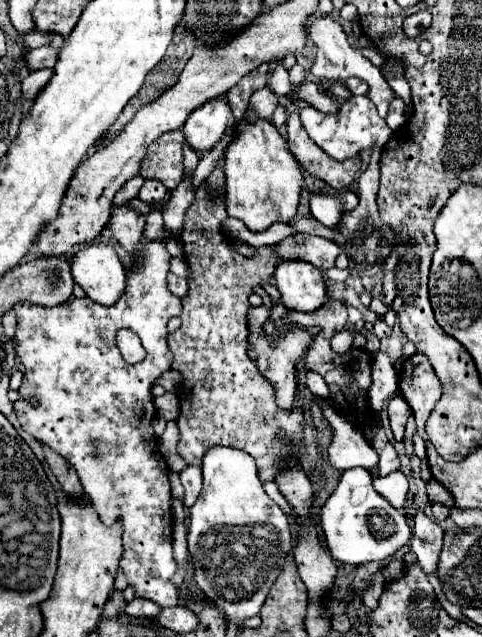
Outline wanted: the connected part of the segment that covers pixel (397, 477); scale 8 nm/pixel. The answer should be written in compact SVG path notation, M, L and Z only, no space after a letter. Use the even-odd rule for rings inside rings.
M394 472L388 476L374 478L374 488L380 496L384 496L392 506L402 508L408 494L408 480L402 472Z

